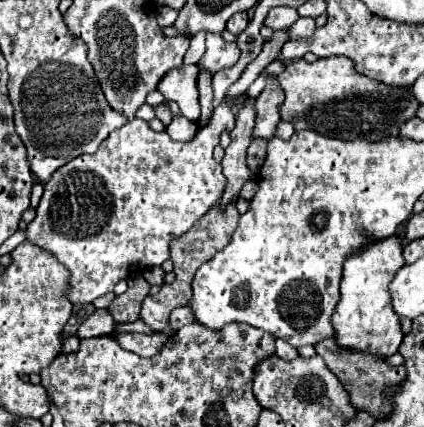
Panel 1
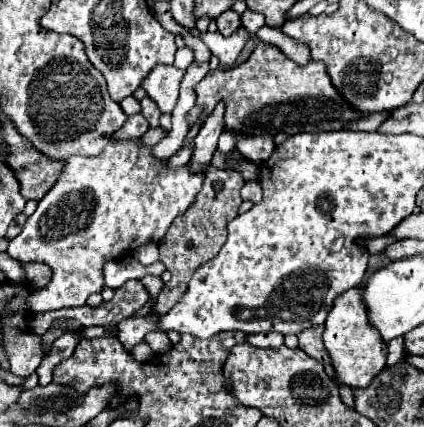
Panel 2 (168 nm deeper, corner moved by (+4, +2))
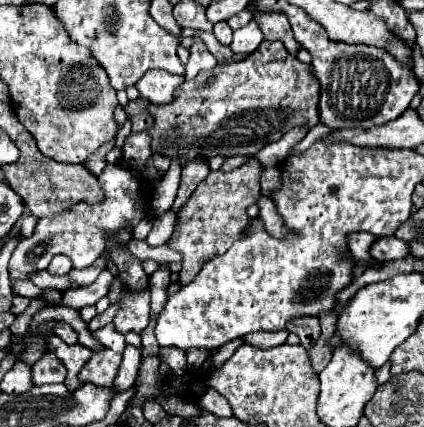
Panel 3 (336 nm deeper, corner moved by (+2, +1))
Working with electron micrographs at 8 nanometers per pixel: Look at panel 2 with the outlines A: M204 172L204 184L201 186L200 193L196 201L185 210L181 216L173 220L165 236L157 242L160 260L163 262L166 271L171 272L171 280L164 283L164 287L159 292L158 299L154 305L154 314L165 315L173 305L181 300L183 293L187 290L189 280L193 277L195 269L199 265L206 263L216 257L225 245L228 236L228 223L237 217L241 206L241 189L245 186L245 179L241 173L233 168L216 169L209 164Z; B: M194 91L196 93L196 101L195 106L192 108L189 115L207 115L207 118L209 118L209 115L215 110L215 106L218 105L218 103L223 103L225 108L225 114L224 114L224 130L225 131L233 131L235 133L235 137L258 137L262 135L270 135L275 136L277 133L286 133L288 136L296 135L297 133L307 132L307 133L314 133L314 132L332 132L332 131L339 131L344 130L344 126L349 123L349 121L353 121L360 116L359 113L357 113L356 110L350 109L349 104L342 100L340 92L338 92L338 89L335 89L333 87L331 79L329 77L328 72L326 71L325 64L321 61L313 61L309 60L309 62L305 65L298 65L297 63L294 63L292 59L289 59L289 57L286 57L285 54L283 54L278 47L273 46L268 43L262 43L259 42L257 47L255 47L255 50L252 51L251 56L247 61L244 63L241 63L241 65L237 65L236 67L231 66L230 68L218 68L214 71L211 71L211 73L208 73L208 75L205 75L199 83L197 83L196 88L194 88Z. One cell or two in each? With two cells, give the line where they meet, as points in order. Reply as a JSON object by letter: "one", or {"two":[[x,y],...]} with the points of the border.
{"A":"one","B":"one"}

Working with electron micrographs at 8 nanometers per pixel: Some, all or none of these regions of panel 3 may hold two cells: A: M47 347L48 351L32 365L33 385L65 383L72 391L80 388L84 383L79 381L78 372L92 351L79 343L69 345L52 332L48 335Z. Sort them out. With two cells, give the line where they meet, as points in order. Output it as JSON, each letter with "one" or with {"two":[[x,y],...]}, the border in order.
{"A":{"two":[[48,351],[51,350],[62,362],[66,370],[64,382]]}}

